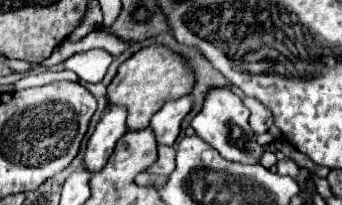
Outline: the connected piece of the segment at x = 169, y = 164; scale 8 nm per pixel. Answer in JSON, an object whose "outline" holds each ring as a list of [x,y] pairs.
{"outline":[[[159,145],[159,157],[157,161],[147,169],[147,173],[157,175],[169,175],[175,169],[175,149],[169,145]]]}

